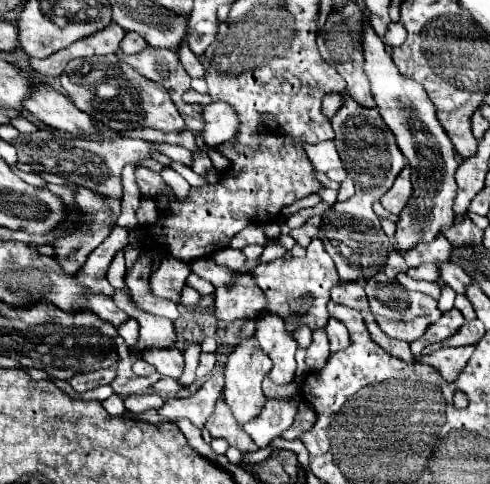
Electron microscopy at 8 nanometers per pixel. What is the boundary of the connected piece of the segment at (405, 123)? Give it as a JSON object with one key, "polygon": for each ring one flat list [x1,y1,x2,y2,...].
{"polygon":[[363,24,363,52,365,52,365,74,371,82,371,94,377,102,377,110,383,118,383,122,389,126,389,130,395,134,397,146,403,152,403,156,409,162,411,168,411,182,413,182,413,194,405,206,405,210,399,214,397,230,395,230,395,244,393,248,401,254,417,246,419,242,431,242,435,240,443,228,453,226,455,214,453,214,453,194,457,192,457,184,453,182,453,174,461,162,453,154,453,144,449,142,449,136,445,130,441,130,441,124,437,122,433,104,429,102,425,90,421,84,405,78,399,68,393,64,385,42,373,32,371,24]]}

